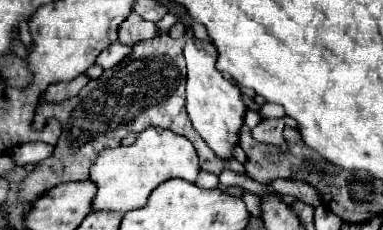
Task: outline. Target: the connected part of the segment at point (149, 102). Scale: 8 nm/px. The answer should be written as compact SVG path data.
M156 35L152 39L140 41L132 45L130 55L126 55L118 65L104 71L98 79L90 81L82 91L68 101L62 101L58 105L46 103L36 109L34 115L34 129L42 129L44 121L50 117L56 117L62 125L62 135L54 147L54 155L40 161L34 171L26 175L26 179L20 183L18 199L22 203L32 203L36 197L44 195L52 187L68 181L86 181L90 165L100 155L102 149L118 147L122 137L128 133L140 133L150 125L170 129L188 141L198 151L200 157L200 169L208 173L216 173L226 169L234 169L244 175L242 163L238 163L234 157L220 159L212 149L196 135L188 113L186 113L186 97L184 97L184 83L186 83L186 63L184 63L184 49L186 39L172 39L170 35Z

